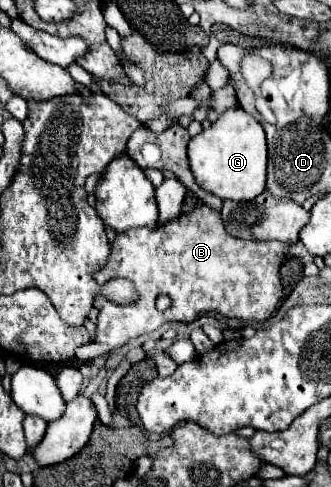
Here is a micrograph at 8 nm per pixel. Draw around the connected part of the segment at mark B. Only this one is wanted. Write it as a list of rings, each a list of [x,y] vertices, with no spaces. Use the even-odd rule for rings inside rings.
[[[202,205],[194,211],[180,215],[164,225],[150,227],[136,227],[128,229],[116,235],[114,243],[110,245],[110,255],[104,263],[104,267],[94,271],[94,279],[98,279],[100,285],[108,283],[110,279],[124,277],[134,283],[136,301],[128,305],[118,305],[104,295],[94,297],[94,307],[98,309],[98,321],[96,321],[96,339],[92,339],[88,345],[76,349],[76,359],[86,363],[94,357],[106,355],[112,349],[122,347],[128,339],[152,333],[162,323],[168,321],[194,321],[194,313],[206,313],[206,311],[218,311],[224,317],[236,317],[244,321],[266,321],[272,317],[272,313],[278,309],[278,303],[282,299],[282,283],[280,283],[280,267],[284,263],[284,257],[292,245],[282,241],[244,241],[228,235],[224,229],[224,223],[220,219],[220,211]],[[158,295],[168,295],[172,299],[170,309],[160,313],[156,309]]]

